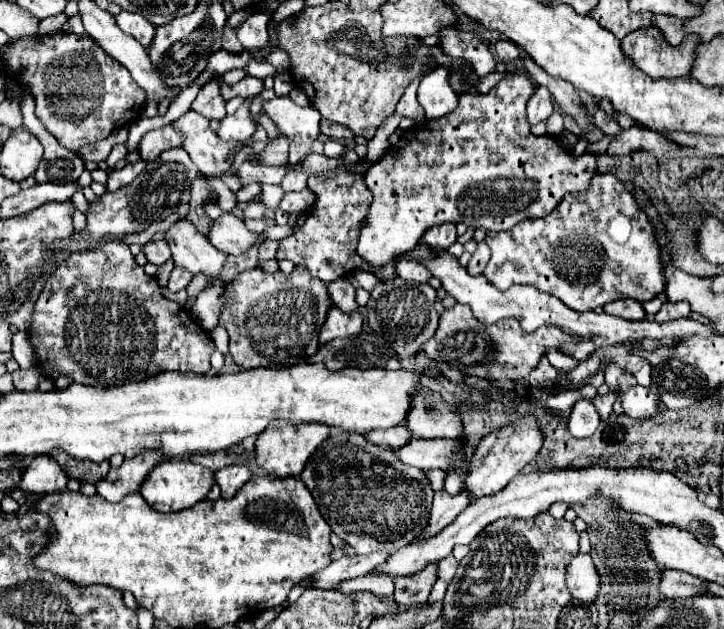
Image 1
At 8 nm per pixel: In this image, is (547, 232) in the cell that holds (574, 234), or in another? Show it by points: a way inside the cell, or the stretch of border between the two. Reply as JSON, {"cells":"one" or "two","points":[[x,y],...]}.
{"cells":"one","points":[[560,232]]}

